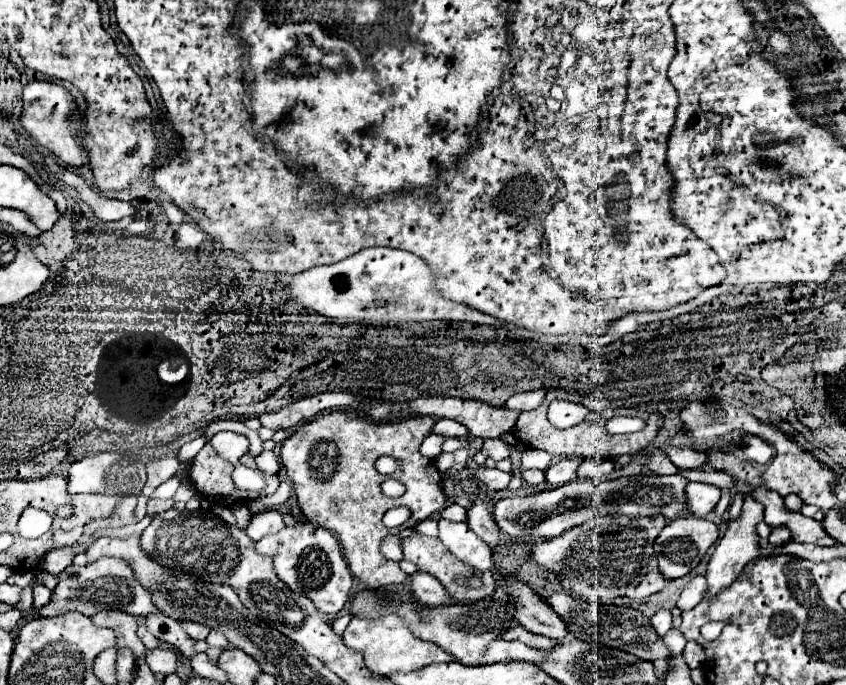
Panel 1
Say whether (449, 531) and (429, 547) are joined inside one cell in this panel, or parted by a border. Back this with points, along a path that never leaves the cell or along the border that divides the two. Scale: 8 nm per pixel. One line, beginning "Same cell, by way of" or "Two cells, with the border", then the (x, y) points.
Two cells, with the border (438, 537), (456, 558), (463, 560), (473, 569)

